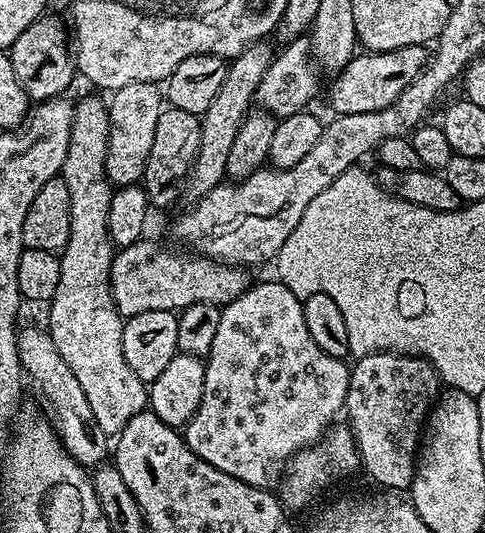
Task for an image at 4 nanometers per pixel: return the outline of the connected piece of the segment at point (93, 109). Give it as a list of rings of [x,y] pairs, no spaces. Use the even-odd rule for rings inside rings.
[[[83,99],[75,103],[69,153],[61,177],[69,185],[71,205],[69,241],[59,255],[61,281],[49,304],[51,327],[49,334],[57,353],[65,357],[65,365],[73,369],[85,398],[97,417],[97,425],[108,437],[118,436],[120,429],[149,403],[145,384],[129,369],[123,352],[124,316],[115,308],[111,296],[111,260],[116,248],[109,237],[109,205],[113,185],[107,179],[105,161],[109,149],[109,117],[107,103],[99,99]]]

